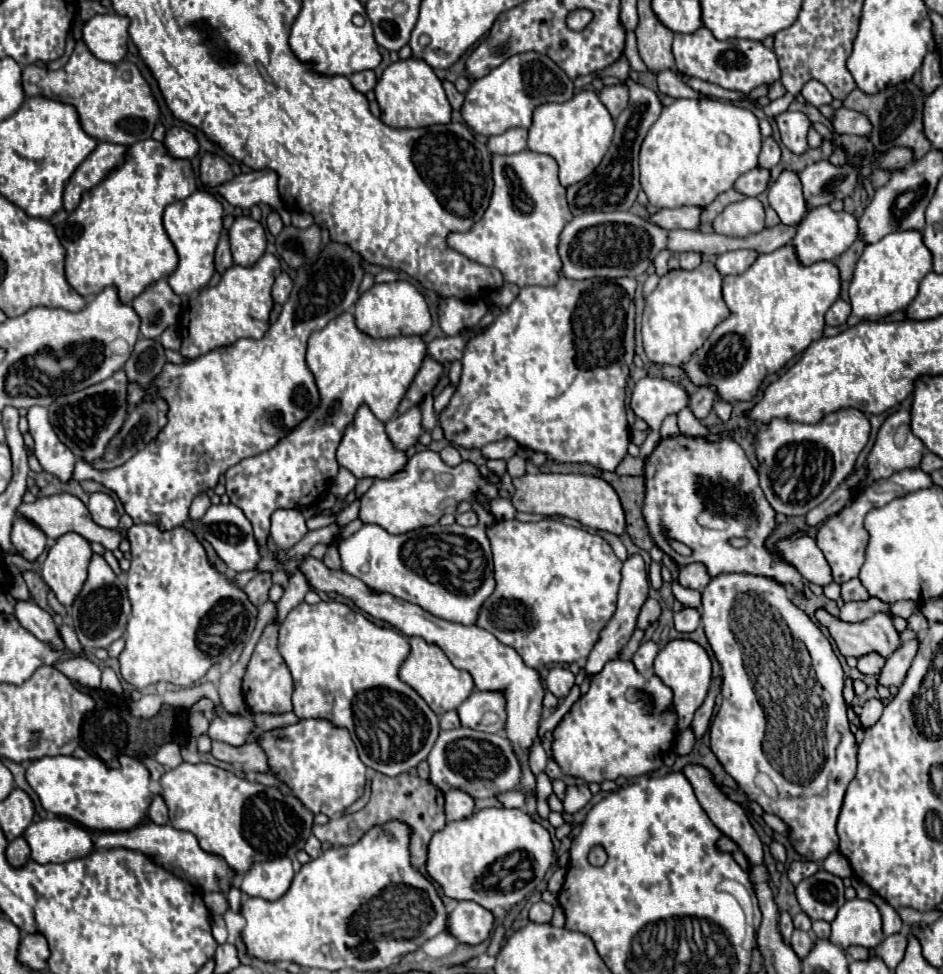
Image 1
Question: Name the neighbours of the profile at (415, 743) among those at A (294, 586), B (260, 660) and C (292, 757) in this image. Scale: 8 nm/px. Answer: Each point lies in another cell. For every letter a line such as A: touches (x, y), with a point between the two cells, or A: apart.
A: touches (290, 610)
B: touches (286, 666)
C: touches (348, 732)

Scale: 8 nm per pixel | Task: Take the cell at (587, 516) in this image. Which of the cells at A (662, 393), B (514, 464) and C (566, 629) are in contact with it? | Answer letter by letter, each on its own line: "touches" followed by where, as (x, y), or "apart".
A: apart
B: touches (521, 476)
C: touches (582, 526)

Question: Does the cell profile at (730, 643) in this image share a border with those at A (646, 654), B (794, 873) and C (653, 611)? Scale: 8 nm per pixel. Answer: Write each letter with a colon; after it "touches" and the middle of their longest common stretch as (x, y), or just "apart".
A: apart
B: touches (812, 861)
C: apart

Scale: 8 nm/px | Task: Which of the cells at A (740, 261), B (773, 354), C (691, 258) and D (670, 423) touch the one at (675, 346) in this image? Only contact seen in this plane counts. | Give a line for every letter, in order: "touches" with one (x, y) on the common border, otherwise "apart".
A: touches (715, 268)
B: touches (716, 325)
C: touches (693, 268)
D: apart

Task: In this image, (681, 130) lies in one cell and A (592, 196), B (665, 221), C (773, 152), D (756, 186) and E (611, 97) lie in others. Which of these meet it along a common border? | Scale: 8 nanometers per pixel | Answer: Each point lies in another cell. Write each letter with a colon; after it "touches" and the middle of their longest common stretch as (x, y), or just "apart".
A: touches (640, 147)
B: touches (681, 206)
C: touches (760, 151)
D: touches (742, 174)
E: apart

